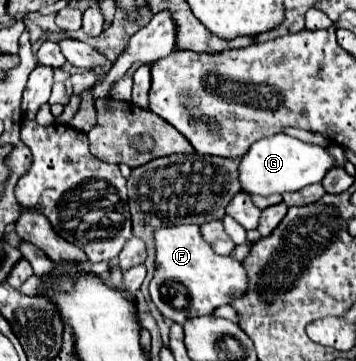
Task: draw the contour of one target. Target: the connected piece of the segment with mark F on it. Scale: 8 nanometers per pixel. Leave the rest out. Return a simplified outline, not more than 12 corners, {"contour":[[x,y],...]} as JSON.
{"contour":[[199,226],[153,232],[149,294],[183,324],[247,290]]}

